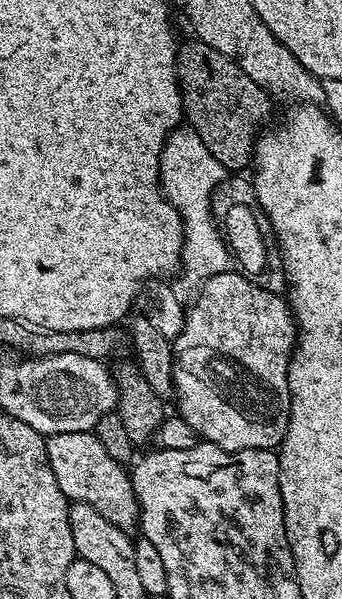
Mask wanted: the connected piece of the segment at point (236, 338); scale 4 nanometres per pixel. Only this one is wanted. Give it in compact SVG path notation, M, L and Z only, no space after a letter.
M237 270L215 274L201 285L196 296L197 301L188 305L185 325L175 341L176 411L202 441L228 452L280 449L289 421L289 360L297 345L297 321L286 297L255 286Z

